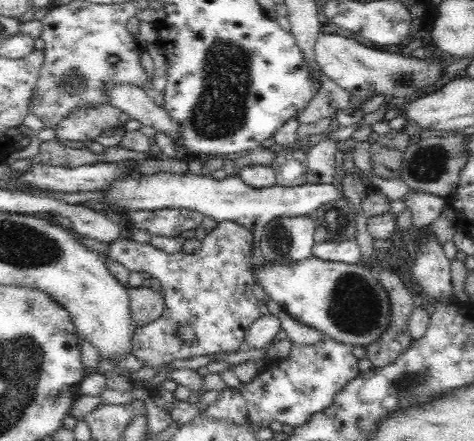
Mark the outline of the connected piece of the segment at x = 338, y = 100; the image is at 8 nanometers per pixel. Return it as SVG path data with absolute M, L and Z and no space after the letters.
M324 75L317 93L295 120L300 125L313 124L323 118L334 118L338 110L348 107L349 94Z

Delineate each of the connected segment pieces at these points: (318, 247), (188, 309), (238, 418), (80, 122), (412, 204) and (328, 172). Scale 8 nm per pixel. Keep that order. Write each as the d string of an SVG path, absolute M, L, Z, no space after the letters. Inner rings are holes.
M356 239L334 240L316 243L312 247L312 255L324 261L360 265L361 250Z
M224 221L209 232L201 242L201 248L191 254L179 251L168 255L156 249L151 243L140 243L128 239L116 239L108 243L106 260L114 261L124 266L128 271L148 273L161 282L161 295L164 299L163 313L152 322L137 327L132 335L133 349L131 353L144 360L145 366L164 366L174 360L194 358L213 353L239 352L244 348L244 337L248 327L260 318L260 304L262 303L252 293L254 284L254 265L252 263L251 248L258 232L244 228L236 222ZM182 324L195 326L195 339L189 344L182 343L178 337L178 328Z
M233 387L222 389L218 400L214 400L203 411L203 416L207 416L210 420L229 419L233 424L251 424L248 404Z
M112 104L84 106L72 110L70 115L55 127L55 135L63 140L96 141L108 128L124 128L131 119Z
M410 192L401 198L401 201L406 205L406 209L410 209L411 224L418 227L434 222L448 204L447 198L420 192Z
M324 138L310 148L307 154L306 182L309 184L332 184L336 175L335 154L337 144Z

